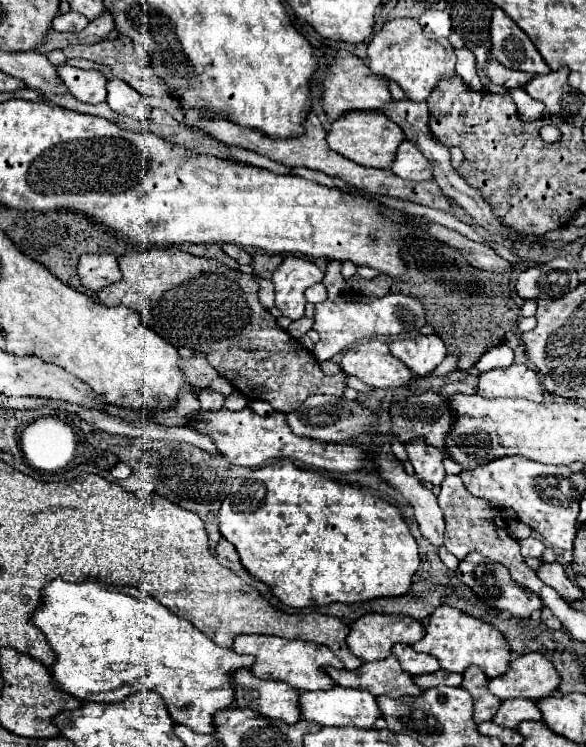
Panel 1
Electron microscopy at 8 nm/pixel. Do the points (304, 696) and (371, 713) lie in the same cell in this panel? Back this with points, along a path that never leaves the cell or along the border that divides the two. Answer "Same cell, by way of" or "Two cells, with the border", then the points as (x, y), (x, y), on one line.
Same cell, by way of (305, 697)

